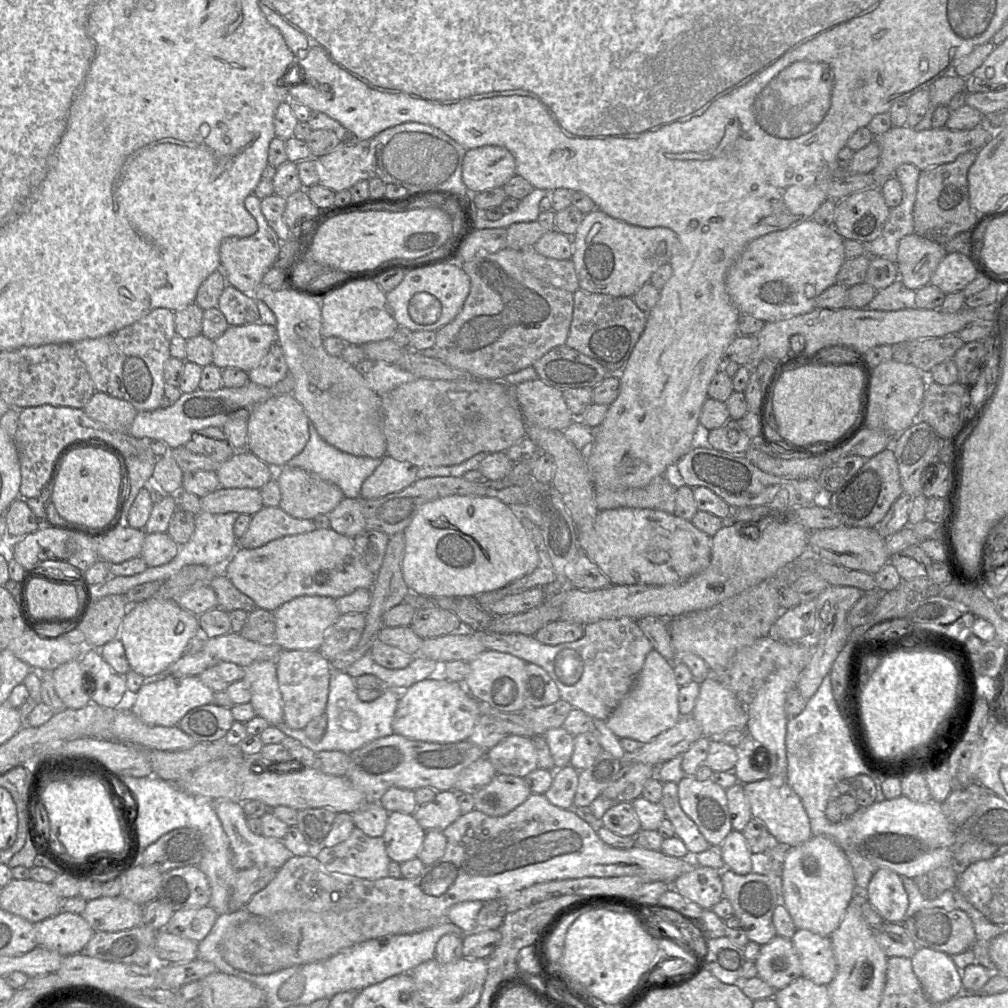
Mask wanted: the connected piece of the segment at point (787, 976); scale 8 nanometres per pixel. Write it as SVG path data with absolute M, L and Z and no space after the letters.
M776 935L761 945L754 962L758 977L775 990L784 988L802 976L800 960L792 941L782 936Z

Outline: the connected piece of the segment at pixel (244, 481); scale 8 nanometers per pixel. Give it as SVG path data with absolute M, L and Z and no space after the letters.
M249 451L235 452L216 471L222 488L261 489L275 478L275 469Z

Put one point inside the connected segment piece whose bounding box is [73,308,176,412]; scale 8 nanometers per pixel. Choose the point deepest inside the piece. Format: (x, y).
(129, 364)

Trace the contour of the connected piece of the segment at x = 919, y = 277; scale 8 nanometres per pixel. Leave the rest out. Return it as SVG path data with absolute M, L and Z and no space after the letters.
M916 233L904 236L898 243L898 279L912 290L930 283L938 264L947 254L943 245Z

